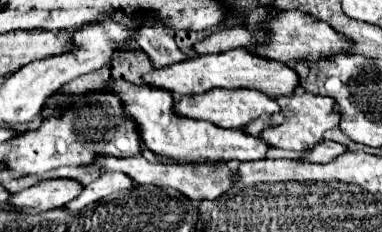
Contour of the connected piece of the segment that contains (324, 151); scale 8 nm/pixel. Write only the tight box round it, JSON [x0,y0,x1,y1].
[304,141,348,163]

